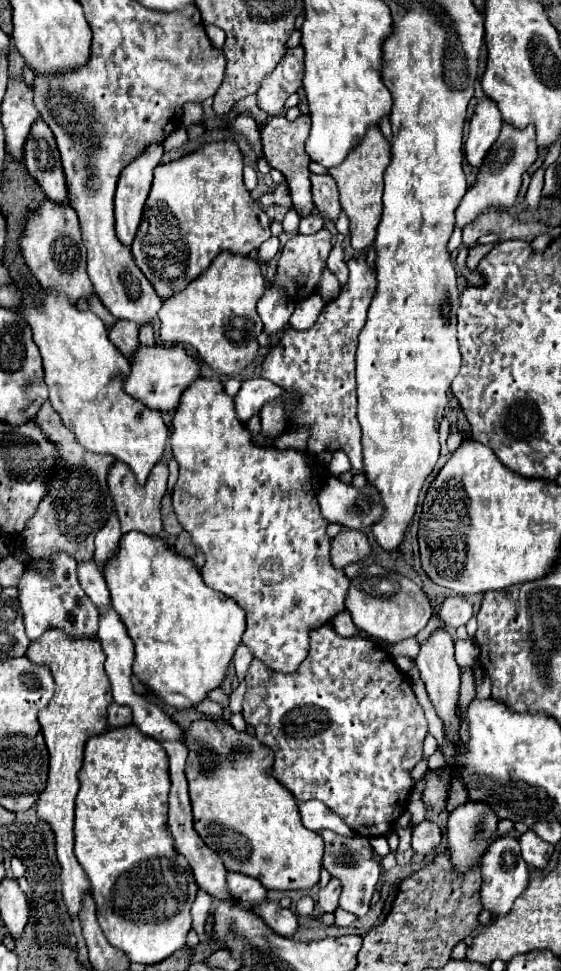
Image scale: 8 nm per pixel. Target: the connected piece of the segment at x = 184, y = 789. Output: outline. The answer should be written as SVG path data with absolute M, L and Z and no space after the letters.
M162 744L168 752L170 758L170 794L168 794L168 830L172 832L174 840L176 840L176 850L186 856L186 860L190 862L190 868L194 872L194 878L198 882L200 888L204 888L208 894L212 894L214 898L226 898L226 868L222 864L222 860L216 856L216 852L208 850L208 846L204 844L204 840L198 836L198 832L194 830L194 818L192 818L192 804L190 804L190 796L188 796L188 784L186 784L186 776L184 776L184 766L186 766L186 746L182 744Z

